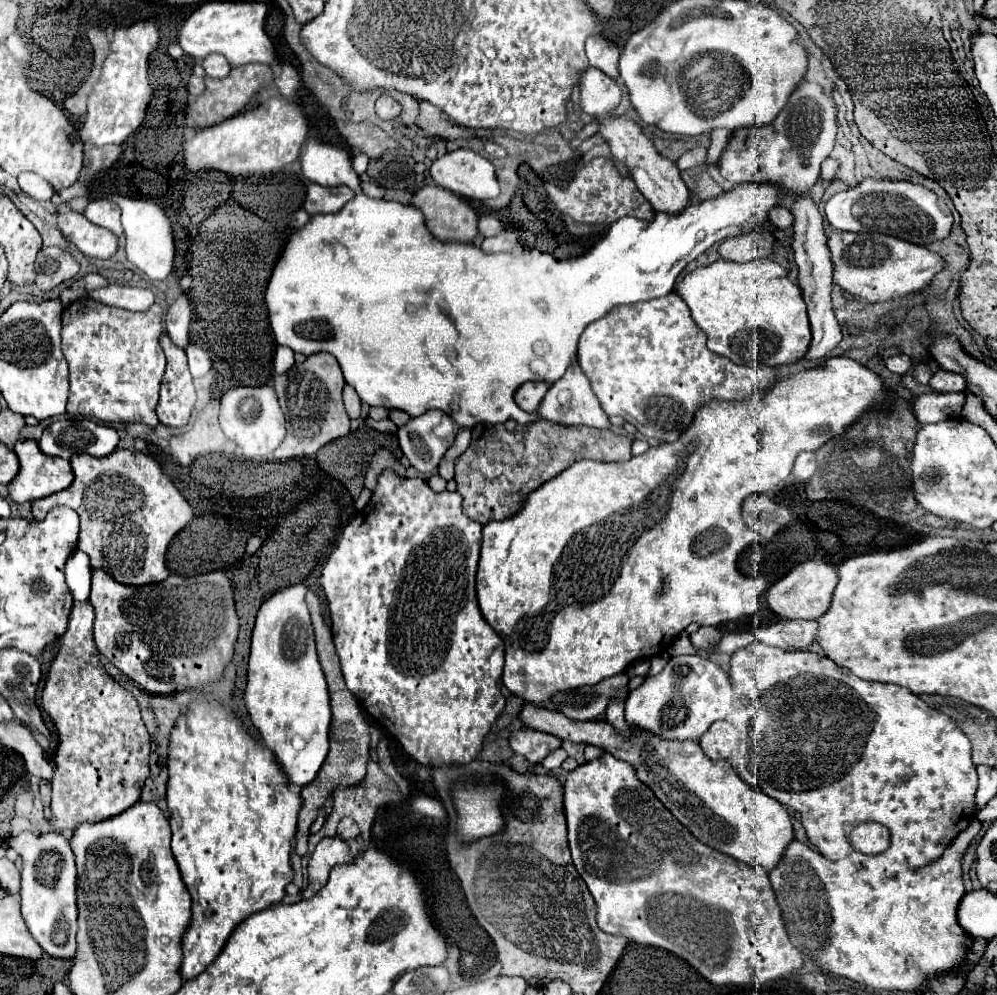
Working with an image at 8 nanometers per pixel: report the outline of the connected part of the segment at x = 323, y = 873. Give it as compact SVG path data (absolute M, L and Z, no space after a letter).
M341 837L321 839L309 859L309 867L307 867L309 885L303 891L303 899L313 897L327 883L327 877L329 877L329 871L333 869L333 865L351 863L351 861L353 861L353 857L349 853L349 845L343 843Z

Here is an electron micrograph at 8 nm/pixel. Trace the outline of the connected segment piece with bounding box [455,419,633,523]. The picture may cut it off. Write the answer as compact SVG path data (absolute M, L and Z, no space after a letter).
M513 419L497 425L477 425L465 453L455 459L457 493L463 497L463 513L477 523L489 523L515 515L527 493L553 479L579 459L627 461L631 437L607 429L565 427L549 421L521 425Z

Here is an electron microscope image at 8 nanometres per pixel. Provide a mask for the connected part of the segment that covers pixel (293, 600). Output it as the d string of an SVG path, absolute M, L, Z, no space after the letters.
M293 585L283 591L277 591L271 599L267 599L261 605L251 639L247 687L243 695L247 713L251 717L251 723L259 731L263 745L267 745L267 749L273 751L287 781L297 787L311 783L319 773L329 751L329 723L331 723L329 691L315 651L313 627L309 619L309 609L305 605L305 593L307 593L305 585Z

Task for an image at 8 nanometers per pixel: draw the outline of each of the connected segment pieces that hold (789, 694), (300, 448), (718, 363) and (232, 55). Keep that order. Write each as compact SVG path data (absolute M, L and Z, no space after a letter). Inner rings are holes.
M749 645L745 649L739 649L733 653L731 657L731 681L735 687L735 693L743 699L747 697L747 709L753 709L749 715L749 729L747 729L747 745L749 745L749 753L745 757L743 767L737 767L735 771L739 773L741 779L745 779L747 783L751 783L753 787L761 789L763 793L767 793L769 797L781 801L785 807L795 809L801 815L801 823L807 831L807 837L811 841L811 845L815 845L819 849L819 853L829 859L829 861L853 861L859 867L879 867L883 871L903 871L903 869L919 869L923 865L929 865L933 861L937 861L943 851L947 849L947 845L951 843L951 839L955 839L959 835L961 829L965 829L971 819L975 819L975 791L977 791L977 771L975 765L971 761L971 743L965 737L965 733L941 711L929 707L923 699L919 699L915 693L911 693L905 687L893 685L893 683L879 683L879 681L867 681L867 679L859 679L855 677L849 669L841 669L839 665L835 665L835 661L831 661L825 655L817 655L811 651L785 651L779 647L769 647L769 645ZM849 821L875 821L881 823L889 829L891 833L891 843L889 849L879 853L879 855L863 855L857 853L845 833L843 833L843 823Z
M317 353L307 357L305 363L297 363L291 371L277 375L275 391L279 395L281 409L287 419L287 437L275 451L275 459L285 461L293 457L311 457L323 445L349 433L349 417L345 413L341 391L345 379L339 363L329 353Z
M676 292L635 305L619 305L591 323L579 339L577 359L603 411L623 417L627 423L633 423L643 437L659 441L677 441L691 425L695 411L709 399L739 401L777 381L777 373L771 367L735 365L727 357L711 353L705 345L705 333L695 325L689 308Z
M207 1L183 23L179 31L179 45L187 55L197 57L197 59L203 59L211 53L223 53L233 67L247 65L247 63L267 63L269 65L275 57L275 51L263 27L265 15L267 15L267 5L259 1Z

